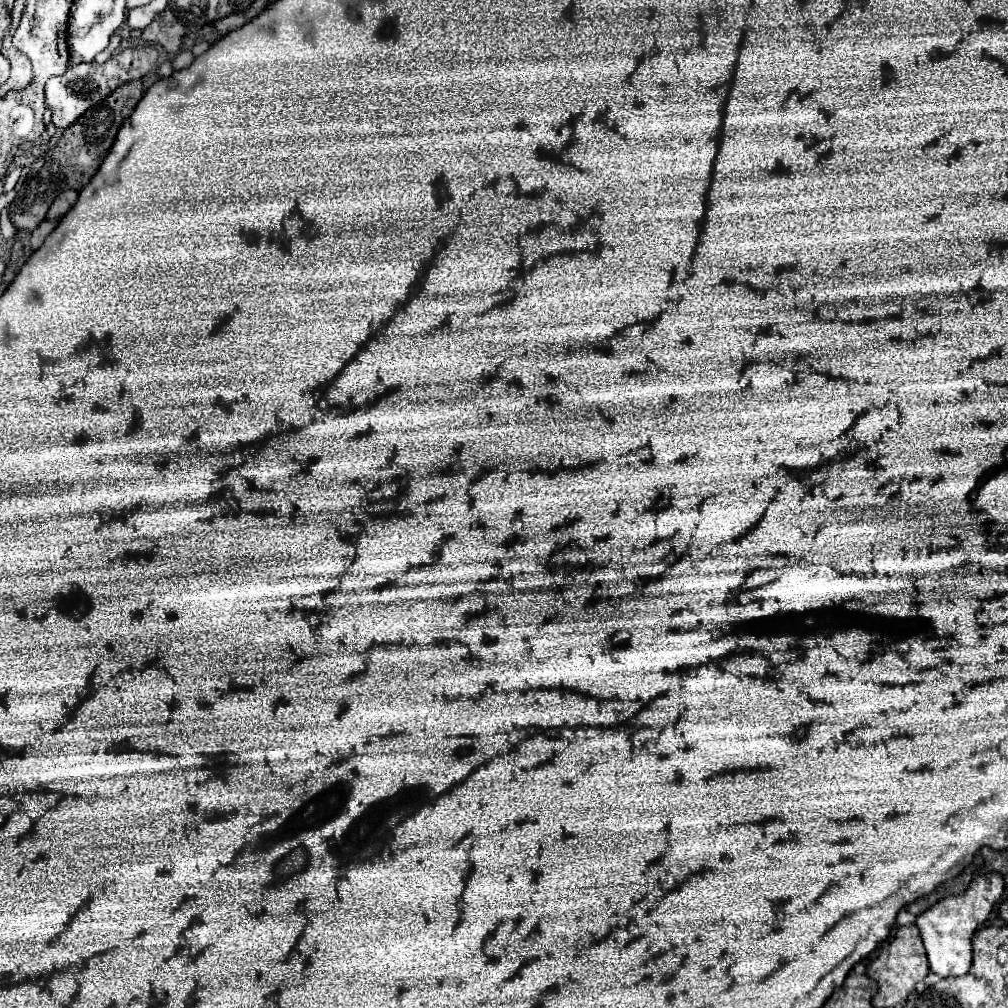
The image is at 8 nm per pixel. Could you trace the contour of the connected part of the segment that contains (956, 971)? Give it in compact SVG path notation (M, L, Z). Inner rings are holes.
M988 873L974 877L970 887L960 893L942 899L922 915L918 915L916 925L920 929L920 937L924 941L928 961L930 961L930 971L940 975L940 977L958 977L966 975L970 965L972 965L972 935L978 931L978 927L988 919L992 907L1000 901L1004 893L1004 877L1000 873Z

